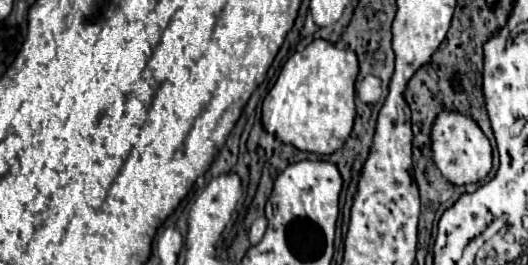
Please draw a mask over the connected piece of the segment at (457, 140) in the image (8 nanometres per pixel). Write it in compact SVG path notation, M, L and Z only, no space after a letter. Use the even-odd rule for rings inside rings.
M441 112L433 124L433 160L441 174L453 184L481 182L491 170L491 146L481 128L459 112Z

